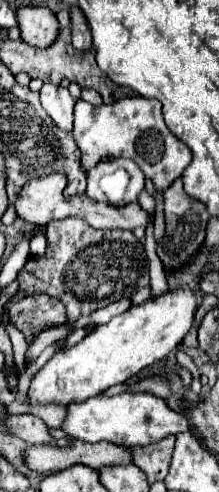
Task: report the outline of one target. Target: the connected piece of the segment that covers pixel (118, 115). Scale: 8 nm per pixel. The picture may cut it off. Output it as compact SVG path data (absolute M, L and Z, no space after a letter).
M124 97L110 105L94 107L86 101L76 101L74 107L74 141L82 153L82 169L90 171L106 155L132 159L144 175L154 183L156 189L168 189L192 161L188 145L184 145L164 123L162 105L156 99L144 97Z

